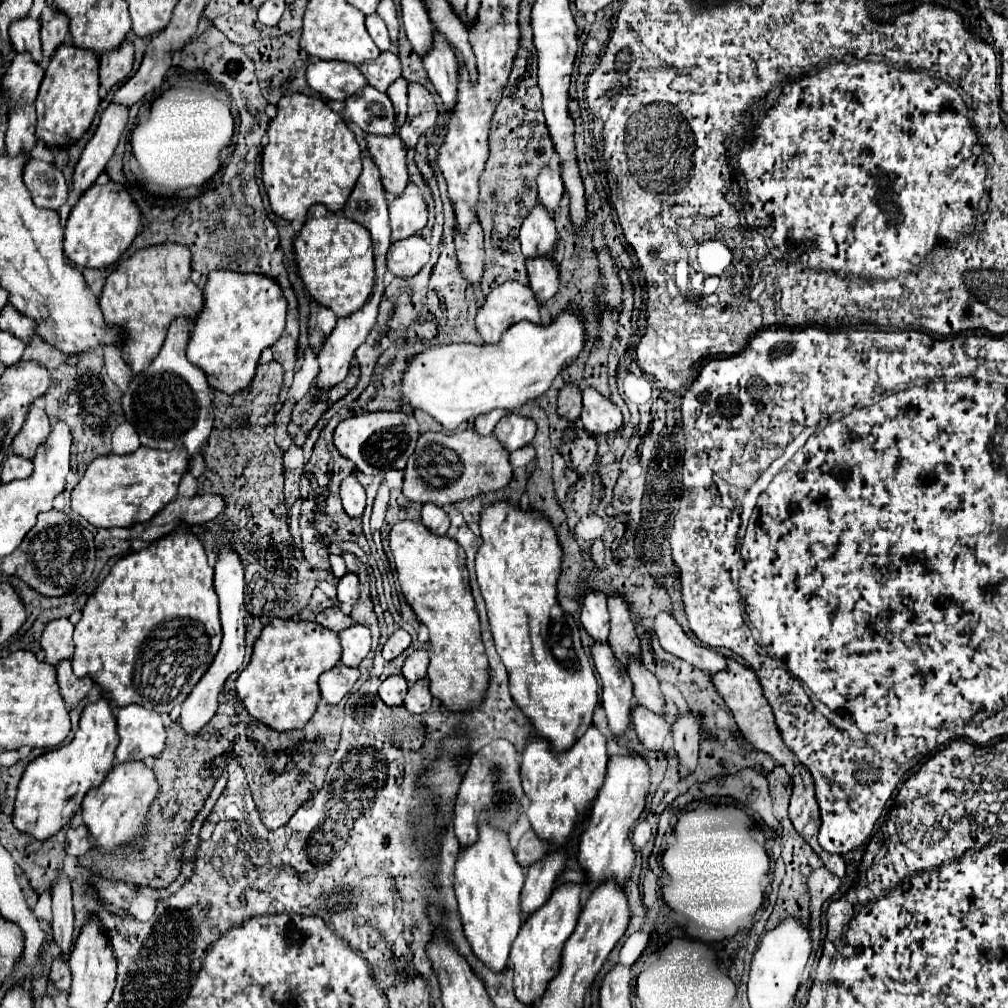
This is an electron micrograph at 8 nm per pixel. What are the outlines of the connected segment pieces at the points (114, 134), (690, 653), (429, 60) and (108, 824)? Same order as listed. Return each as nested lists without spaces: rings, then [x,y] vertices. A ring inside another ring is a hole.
[[[108,105],[100,117],[100,125],[88,145],[84,147],[80,161],[74,167],[72,173],[72,189],[78,193],[84,193],[104,171],[108,159],[112,157],[120,133],[126,125],[128,109],[122,105]]]
[[[658,613],[654,617],[654,633],[660,639],[660,645],[670,651],[672,655],[688,661],[690,665],[706,671],[716,673],[726,667],[724,655],[712,651],[710,647],[700,645],[692,637],[688,637],[682,627],[676,623],[676,619],[670,613]]]
[[[434,31],[434,49],[424,59],[424,69],[442,97],[446,111],[452,113],[456,105],[456,89],[458,89],[458,61],[446,39]]]
[[[124,761],[122,765],[116,763],[104,777],[102,785],[98,789],[90,789],[82,801],[82,817],[90,835],[94,835],[96,847],[102,851],[112,851],[132,841],[142,831],[142,821],[156,797],[156,791],[156,777],[144,761]]]

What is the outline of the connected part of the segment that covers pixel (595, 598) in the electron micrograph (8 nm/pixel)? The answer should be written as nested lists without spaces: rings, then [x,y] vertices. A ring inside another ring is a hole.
[[[588,591],[584,601],[582,601],[582,627],[586,633],[598,641],[598,643],[608,643],[606,635],[610,631],[610,617],[606,609],[606,597],[598,591]]]

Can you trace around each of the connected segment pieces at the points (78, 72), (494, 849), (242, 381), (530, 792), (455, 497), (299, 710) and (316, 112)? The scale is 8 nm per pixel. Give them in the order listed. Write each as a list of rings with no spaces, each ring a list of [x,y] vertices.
[[[72,43],[58,45],[58,49],[54,51],[54,57],[46,67],[46,73],[38,91],[38,99],[34,103],[38,113],[36,133],[42,143],[68,145],[78,141],[88,131],[100,105],[98,69],[100,69],[100,61],[94,51],[78,49]]]
[[[486,817],[480,819],[480,837],[468,849],[460,849],[454,891],[458,899],[458,911],[462,915],[464,935],[474,955],[494,973],[502,973],[508,963],[508,953],[514,937],[524,921],[520,911],[520,893],[524,885],[524,871],[518,865],[506,833],[490,827]]]
[[[218,269],[208,273],[206,287],[204,287],[204,301],[206,301],[204,311],[194,321],[192,337],[188,343],[188,359],[206,373],[208,383],[214,389],[232,395],[248,387],[248,383],[256,373],[262,349],[270,347],[282,335],[282,329],[286,325],[288,305],[280,285],[276,281],[270,281],[270,277],[258,277],[258,273],[234,273],[228,269]]]
[[[594,723],[568,751],[562,753],[554,751],[552,745],[536,733],[530,735],[522,751],[522,787],[524,793],[530,797],[530,807],[526,815],[540,839],[554,843],[556,847],[566,843],[576,821],[584,817],[582,813],[586,811],[586,807],[592,805],[598,795],[604,783],[606,763],[606,737],[598,731]]]
[[[474,429],[462,433],[422,433],[416,451],[404,469],[402,493],[410,501],[434,503],[438,507],[456,503],[480,493],[498,491],[512,479],[508,451],[494,435],[478,435]]]
[[[272,619],[256,639],[250,663],[236,679],[236,693],[246,705],[246,711],[254,719],[270,725],[272,729],[276,731],[302,729],[314,715],[316,705],[320,701],[320,693],[326,703],[336,705],[358,681],[360,671],[338,663],[340,655],[342,649],[338,633],[310,621]]]
[[[290,93],[278,101],[278,113],[268,123],[268,145],[262,151],[262,181],[270,199],[272,211],[286,221],[306,221],[306,211],[314,203],[324,203],[330,211],[340,211],[352,193],[356,179],[362,173],[362,151],[354,133],[346,127],[342,117],[318,97]]]

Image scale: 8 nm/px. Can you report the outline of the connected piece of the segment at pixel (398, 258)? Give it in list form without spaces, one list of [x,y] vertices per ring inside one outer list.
[[[414,235],[392,243],[388,253],[388,271],[396,277],[416,275],[430,257],[430,245],[426,239]]]

